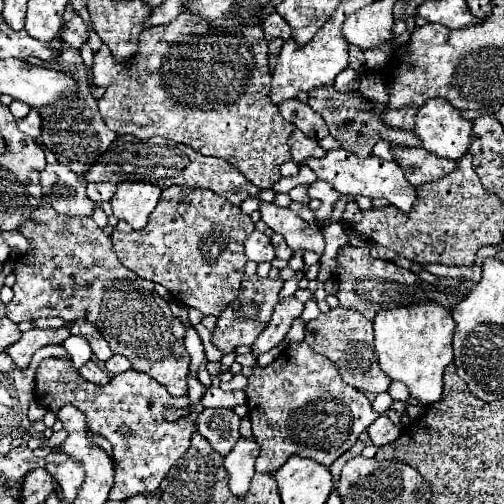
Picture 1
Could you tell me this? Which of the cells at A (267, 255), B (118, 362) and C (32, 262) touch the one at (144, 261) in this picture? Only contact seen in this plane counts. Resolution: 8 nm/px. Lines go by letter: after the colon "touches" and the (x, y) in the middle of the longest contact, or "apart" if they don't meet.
A: touches (243, 246)
B: apart
C: touches (124, 264)

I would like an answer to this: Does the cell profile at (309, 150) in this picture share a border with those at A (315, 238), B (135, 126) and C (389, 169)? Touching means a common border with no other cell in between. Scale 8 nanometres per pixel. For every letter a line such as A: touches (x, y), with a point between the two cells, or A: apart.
A: apart
B: touches (288, 144)
C: touches (315, 157)

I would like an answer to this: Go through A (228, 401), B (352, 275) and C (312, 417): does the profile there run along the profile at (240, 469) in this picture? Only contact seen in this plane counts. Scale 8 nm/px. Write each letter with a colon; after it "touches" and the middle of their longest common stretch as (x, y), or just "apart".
A: apart
B: apart
C: touches (259, 447)

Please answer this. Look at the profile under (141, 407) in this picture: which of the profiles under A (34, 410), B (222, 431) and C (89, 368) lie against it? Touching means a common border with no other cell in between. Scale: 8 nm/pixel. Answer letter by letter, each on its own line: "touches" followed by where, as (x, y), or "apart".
A: touches (40, 404)
B: touches (195, 423)
C: touches (92, 381)

